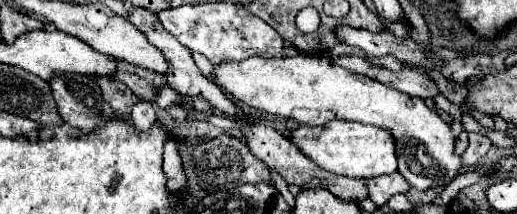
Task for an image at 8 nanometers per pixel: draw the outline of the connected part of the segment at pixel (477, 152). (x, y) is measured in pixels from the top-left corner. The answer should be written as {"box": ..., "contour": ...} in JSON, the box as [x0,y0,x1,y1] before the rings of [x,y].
{"box":[461,134,491,168],"contour":[[[469,134],[469,148],[463,152],[461,156],[461,162],[463,162],[463,168],[469,168],[473,164],[477,164],[485,154],[487,150],[491,148],[491,142],[487,136],[479,136],[479,134]]]}

